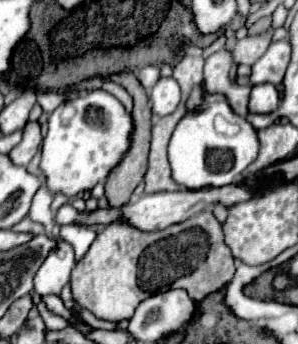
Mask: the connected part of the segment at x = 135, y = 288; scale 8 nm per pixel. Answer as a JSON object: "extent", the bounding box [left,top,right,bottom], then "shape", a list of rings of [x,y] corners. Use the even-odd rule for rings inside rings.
{"extent":[71,210,235,322],"shape":[[[211,210],[159,232],[141,232],[117,220],[117,224],[109,224],[97,234],[85,256],[75,264],[71,274],[73,300],[107,322],[129,320],[139,302],[169,288],[185,288],[199,302],[229,284],[235,274],[235,260],[223,238],[223,226]],[[213,238],[215,242],[207,242]],[[213,244],[217,244],[217,250],[213,250]]]}

